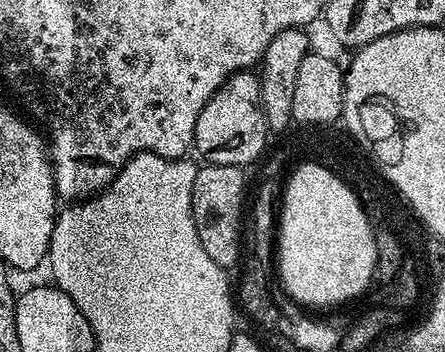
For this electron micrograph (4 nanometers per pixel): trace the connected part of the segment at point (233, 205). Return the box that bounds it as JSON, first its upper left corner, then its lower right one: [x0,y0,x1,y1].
[193,163,245,270]

